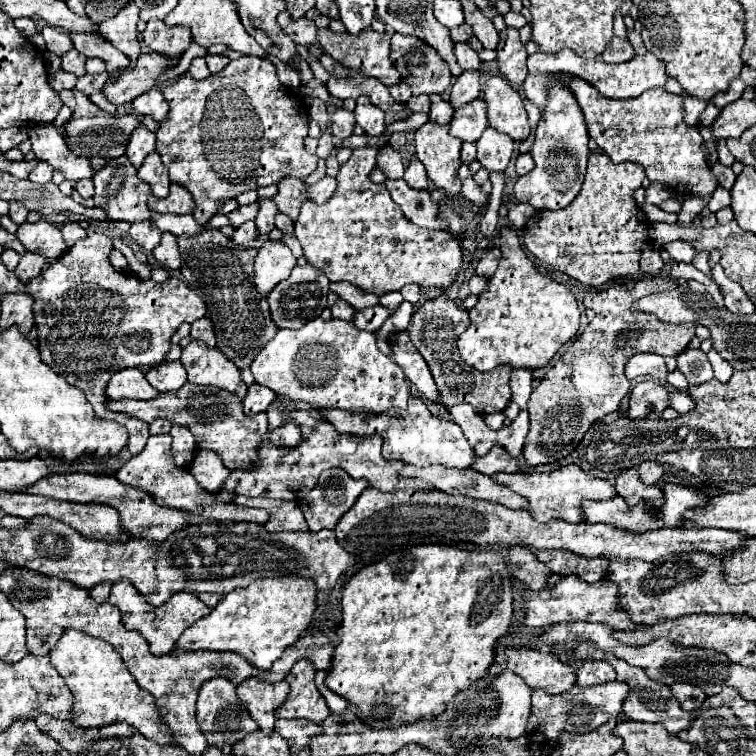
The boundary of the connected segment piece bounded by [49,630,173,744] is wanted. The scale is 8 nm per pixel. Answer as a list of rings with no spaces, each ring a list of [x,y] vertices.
[[[65,630],[55,648],[49,652],[49,660],[73,692],[75,710],[79,710],[79,714],[75,714],[71,722],[83,728],[127,722],[135,726],[145,738],[151,738],[159,744],[173,744],[171,736],[167,734],[167,726],[163,726],[159,712],[155,712],[155,700],[137,686],[119,654],[107,642],[79,630]]]

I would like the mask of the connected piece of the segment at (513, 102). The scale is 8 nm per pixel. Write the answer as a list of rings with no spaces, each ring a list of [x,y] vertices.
[[[491,76],[485,84],[487,120],[497,132],[509,134],[515,142],[525,142],[531,134],[531,124],[523,108],[523,98],[501,76]]]

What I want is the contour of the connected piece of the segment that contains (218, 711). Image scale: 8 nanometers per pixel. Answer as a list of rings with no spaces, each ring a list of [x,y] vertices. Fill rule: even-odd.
[[[211,678],[209,682],[205,682],[199,690],[199,700],[197,700],[197,722],[201,732],[207,738],[209,746],[217,746],[221,748],[223,744],[235,744],[239,742],[239,738],[259,730],[257,722],[249,716],[247,710],[239,708],[237,704],[237,694],[235,694],[235,684],[227,678]]]

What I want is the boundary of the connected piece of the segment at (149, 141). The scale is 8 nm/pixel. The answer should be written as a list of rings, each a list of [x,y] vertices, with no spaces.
[[[143,124],[139,126],[139,130],[135,130],[135,134],[131,134],[131,140],[127,144],[127,158],[131,160],[131,164],[135,168],[139,168],[145,160],[147,154],[151,154],[155,150],[155,134],[149,132]]]

